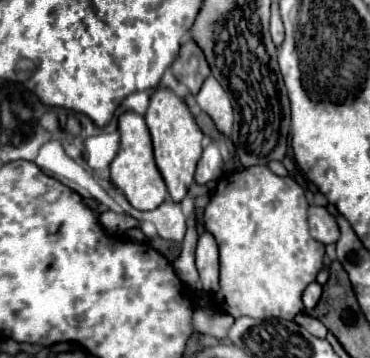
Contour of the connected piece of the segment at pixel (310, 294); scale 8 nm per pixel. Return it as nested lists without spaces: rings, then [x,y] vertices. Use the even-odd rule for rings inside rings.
[[[314,281],[314,283],[310,283],[310,285],[306,287],[306,291],[304,291],[304,295],[302,295],[302,301],[304,301],[308,313],[316,307],[320,295],[322,295],[322,285],[320,285],[318,281]]]

